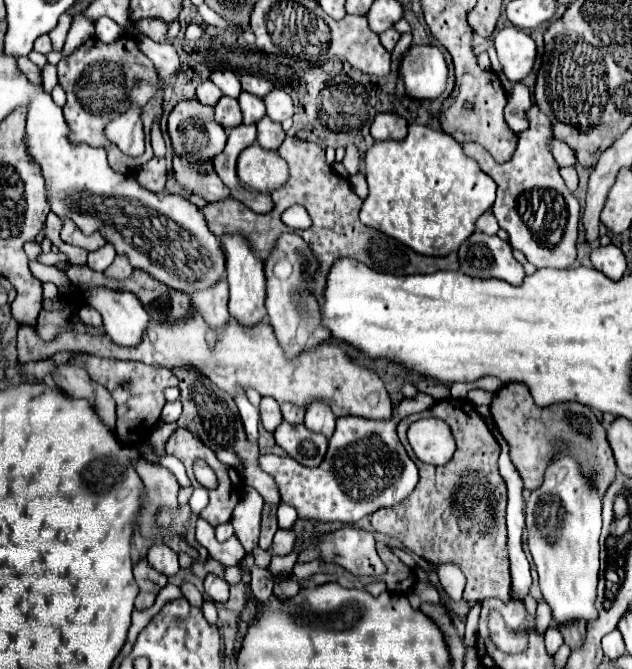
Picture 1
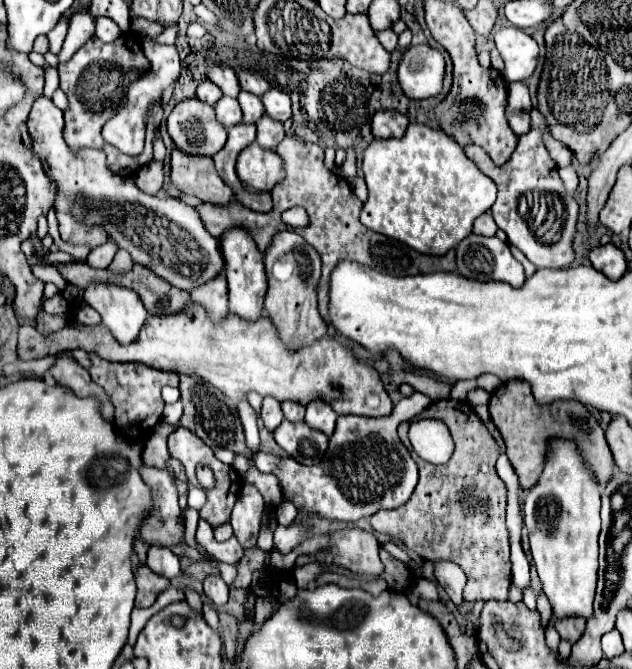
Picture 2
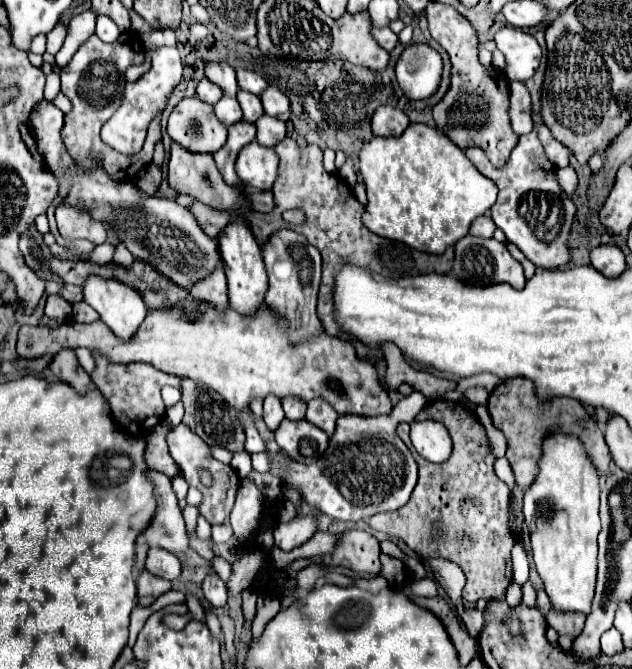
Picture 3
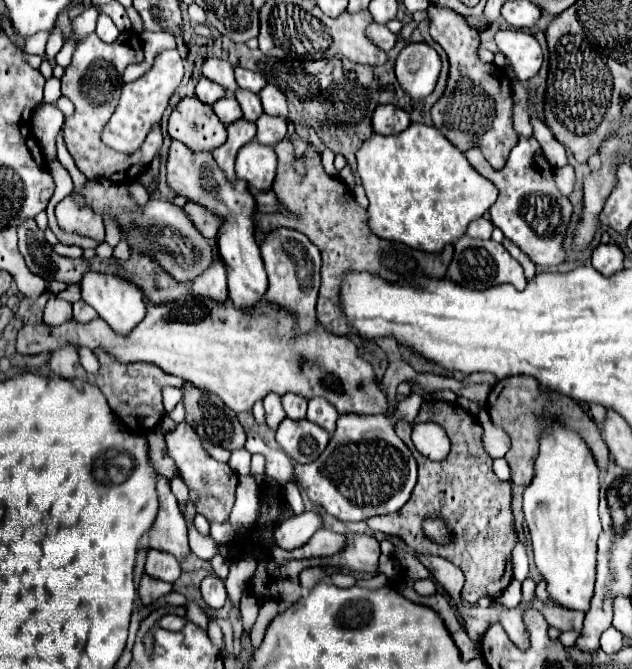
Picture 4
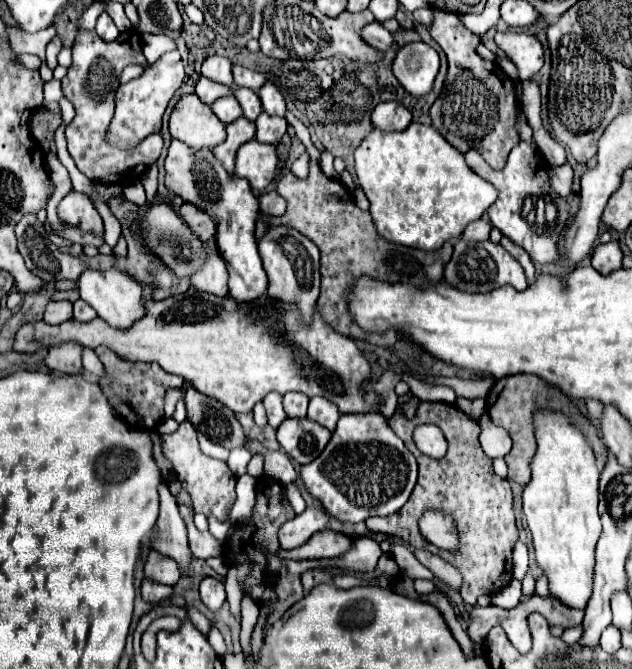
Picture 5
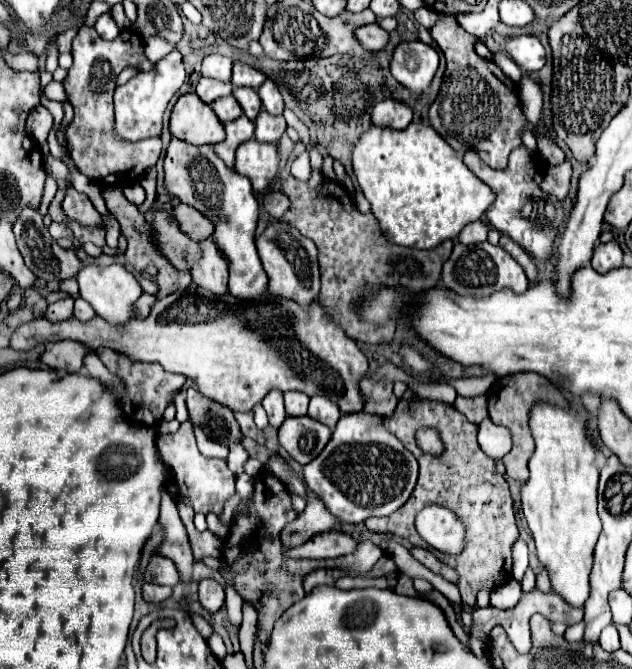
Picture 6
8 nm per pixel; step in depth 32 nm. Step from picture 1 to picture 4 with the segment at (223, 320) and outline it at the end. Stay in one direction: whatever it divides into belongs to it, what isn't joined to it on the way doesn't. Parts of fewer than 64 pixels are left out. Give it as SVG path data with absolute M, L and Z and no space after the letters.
M218 258L212 268L208 268L202 276L198 276L192 282L192 292L196 296L208 296L216 302L228 300L228 288L226 288L226 268L222 260Z

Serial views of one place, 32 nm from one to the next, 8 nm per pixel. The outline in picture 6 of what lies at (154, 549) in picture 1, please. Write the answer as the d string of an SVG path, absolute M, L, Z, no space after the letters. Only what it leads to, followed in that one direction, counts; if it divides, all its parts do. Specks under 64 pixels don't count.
M154 554L146 566L144 580L152 582L152 584L162 584L162 586L174 588L180 580L180 574L176 570L176 564L172 564L172 560L168 560L160 554Z

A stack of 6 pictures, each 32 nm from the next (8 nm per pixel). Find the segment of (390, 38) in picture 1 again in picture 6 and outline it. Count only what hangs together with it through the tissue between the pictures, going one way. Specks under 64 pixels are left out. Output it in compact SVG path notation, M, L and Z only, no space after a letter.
M376 22L358 28L358 30L356 30L356 38L358 38L358 42L360 42L364 48L368 48L368 50L372 50L372 52L384 50L386 44L390 42L390 34L388 34L384 28L380 28Z

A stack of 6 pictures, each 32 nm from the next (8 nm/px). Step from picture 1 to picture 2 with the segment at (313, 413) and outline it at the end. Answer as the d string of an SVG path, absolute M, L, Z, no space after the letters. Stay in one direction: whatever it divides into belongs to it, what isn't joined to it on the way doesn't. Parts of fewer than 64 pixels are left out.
M312 400L312 404L306 406L306 418L304 422L310 424L310 428L316 428L318 432L324 432L326 436L332 436L336 426L336 412L322 400Z

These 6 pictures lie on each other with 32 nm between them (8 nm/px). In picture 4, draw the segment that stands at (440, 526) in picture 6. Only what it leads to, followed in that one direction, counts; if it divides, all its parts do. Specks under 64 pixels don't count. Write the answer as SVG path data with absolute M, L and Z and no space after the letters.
M426 520L424 522L424 530L428 532L428 536L432 538L432 540L436 540L438 544L446 544L448 540L450 540L450 532L448 532L448 528L446 528L446 524L442 522L442 520Z

